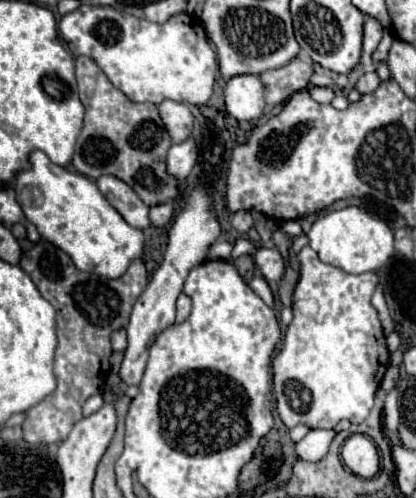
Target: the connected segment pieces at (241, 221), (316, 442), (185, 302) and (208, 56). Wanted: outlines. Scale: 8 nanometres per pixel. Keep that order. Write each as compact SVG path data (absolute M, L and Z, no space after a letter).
M240 211L240 213L236 213L236 215L232 217L232 227L234 227L240 235L246 235L248 229L252 229L252 225L254 225L254 219L252 219L252 215L248 215L246 211Z
M312 429L304 439L296 443L296 455L304 461L320 461L328 453L328 445L334 439L334 431Z
M182 293L182 295L178 297L176 309L178 309L178 313L176 313L176 323L182 323L182 321L190 315L190 309L192 309L192 301L190 301L190 297L186 297L186 293Z
M82 5L62 17L60 37L74 55L92 57L110 83L134 103L160 103L164 99L204 105L212 97L218 71L216 53L202 25L188 15L176 15L166 25L120 13L114 7Z

